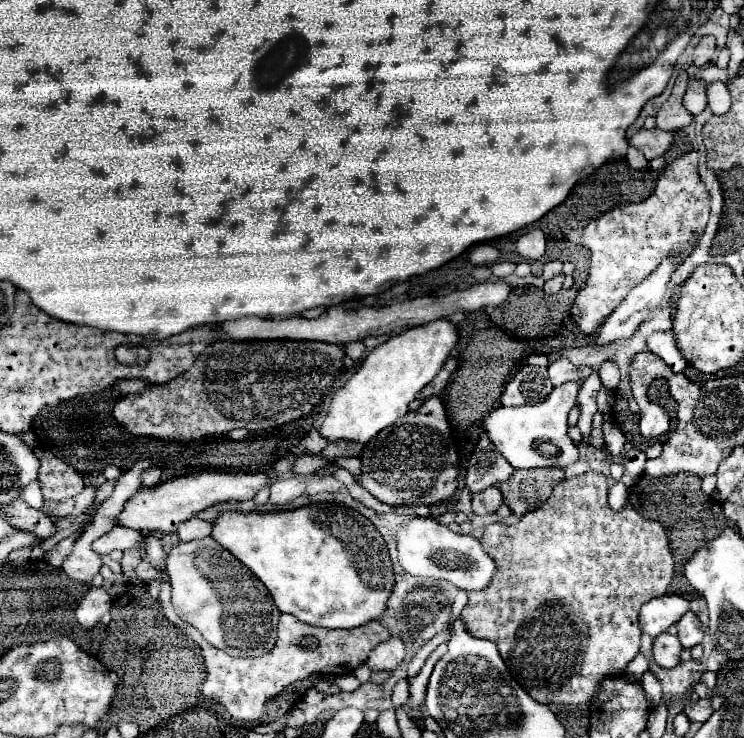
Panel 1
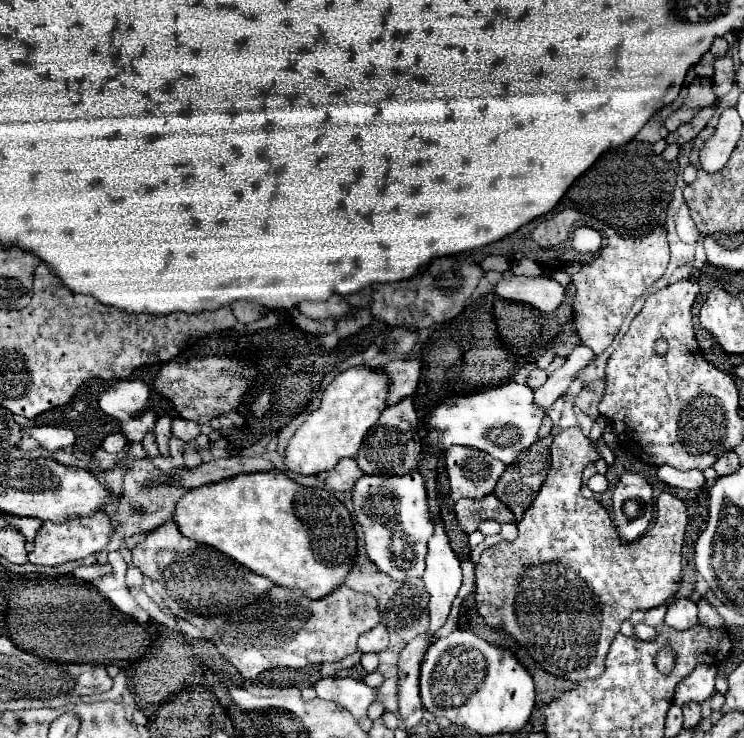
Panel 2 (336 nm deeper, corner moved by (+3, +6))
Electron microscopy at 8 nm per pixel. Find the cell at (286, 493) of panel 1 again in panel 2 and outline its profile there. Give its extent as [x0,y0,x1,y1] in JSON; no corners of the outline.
[317,458,363,492]

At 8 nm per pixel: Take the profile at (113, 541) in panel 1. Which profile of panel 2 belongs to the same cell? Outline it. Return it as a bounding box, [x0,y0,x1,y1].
[3,516,39,542]

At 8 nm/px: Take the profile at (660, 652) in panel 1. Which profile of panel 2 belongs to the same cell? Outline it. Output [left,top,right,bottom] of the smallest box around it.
[675,664,715,706]

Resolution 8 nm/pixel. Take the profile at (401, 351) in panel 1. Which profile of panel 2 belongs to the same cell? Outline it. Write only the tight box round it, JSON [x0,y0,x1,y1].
[285,368,389,476]

